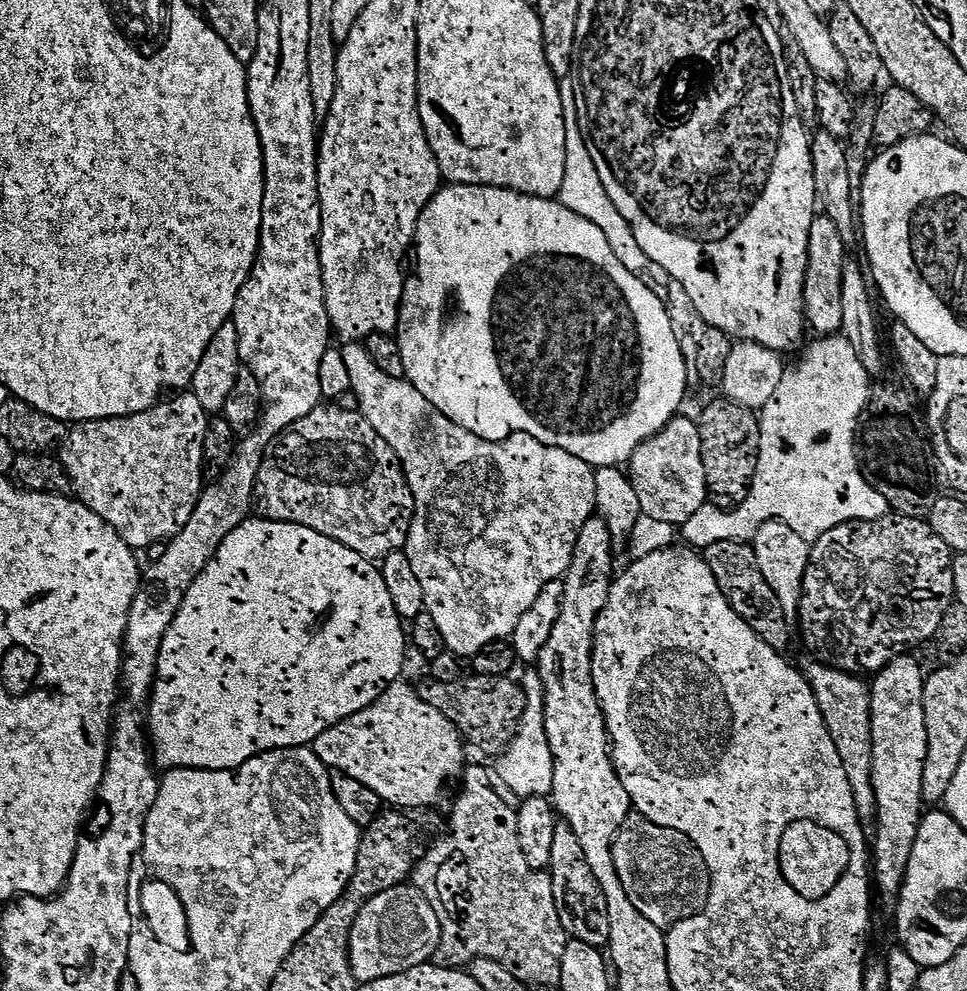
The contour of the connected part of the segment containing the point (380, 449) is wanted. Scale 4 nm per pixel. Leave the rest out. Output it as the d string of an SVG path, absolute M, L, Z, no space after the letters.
M319 406L276 436L265 450L258 470L254 508L260 511L257 513L261 517L318 530L323 536L334 538L342 542L342 546L376 562L407 545L415 504L404 477L404 467L386 438L382 438L359 411L351 411Z

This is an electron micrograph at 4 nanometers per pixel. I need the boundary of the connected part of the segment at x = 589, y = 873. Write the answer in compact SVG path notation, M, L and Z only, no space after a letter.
M557 823L550 858L554 902L558 906L558 918L565 932L573 941L603 949L610 938L608 907L598 886L598 878L594 878L594 870L590 870L586 854L583 853L582 846L569 823Z

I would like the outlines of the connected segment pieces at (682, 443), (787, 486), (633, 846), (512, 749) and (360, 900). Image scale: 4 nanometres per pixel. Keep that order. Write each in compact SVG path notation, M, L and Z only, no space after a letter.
M684 414L677 415L676 419L670 421L666 427L661 430L657 436L650 436L643 444L640 445L638 450L634 450L632 459L628 461L626 465L626 475L629 480L632 481L634 486L634 494L638 494L638 502L640 503L641 513L651 516L652 518L658 518L661 522L668 522L675 526L682 526L685 522L693 516L698 514L698 510L702 510L702 506L709 503L709 495L707 488L707 478L705 467L702 460L702 439L699 437L699 426L695 419L687 420Z
M842 334L820 336L816 338L816 342L809 346L808 349L803 349L804 358L803 364L800 364L794 368L789 367L782 378L782 382L778 384L774 395L770 398L770 402L760 412L760 446L766 448L772 446L772 463L765 462L765 457L760 456L755 460L755 475L753 476L750 492L747 496L751 502L756 500L756 496L760 496L760 504L762 507L766 507L767 504L771 504L774 508L784 508L784 517L781 522L786 523L803 541L813 544L822 534L828 533L835 527L833 524L828 524L828 520L824 520L824 516L832 516L832 508L836 508L836 518L842 520L844 510L840 506L840 488L844 488L844 484L840 484L840 480L844 480L844 472L861 472L862 466L854 466L854 458L852 458L852 430L854 430L854 422L856 422L856 416L860 412L861 408L868 406L869 400L871 400L872 389L872 376L867 372L866 368L862 366L854 346L851 342L845 338Z
M633 811L617 833L612 850L618 878L630 902L634 902L636 909L654 922L654 926L667 930L668 920L676 920L680 908L692 908L692 904L696 904L696 900L692 900L696 884L688 884L688 880L696 880L696 856L692 856L692 848L688 848L676 832L660 832L660 828L652 828L646 818Z
M537 667L527 668L522 684L527 704L521 724L496 766L499 778L520 798L548 796L553 788L553 756L545 730L545 688Z
M396 810L381 811L378 817L361 831L355 872L338 905L343 915L354 916L366 901L399 883L405 883L411 875L414 858L410 856L410 830L403 816L403 813Z

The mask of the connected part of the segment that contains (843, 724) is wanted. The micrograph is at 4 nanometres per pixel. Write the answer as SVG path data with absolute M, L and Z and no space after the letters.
M812 664L806 668L806 679L808 685L812 687L812 692L816 695L816 701L820 707L820 713L824 719L824 724L828 727L830 738L842 758L842 766L846 770L846 778L850 778L850 786L854 794L856 811L860 813L861 821L868 822L872 815L877 815L876 790L872 785L872 711L870 702L872 693L867 683L863 684L859 680L860 676L849 671L844 671L840 667L828 664Z

